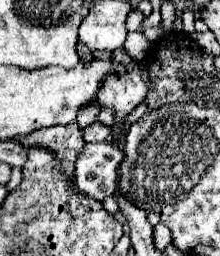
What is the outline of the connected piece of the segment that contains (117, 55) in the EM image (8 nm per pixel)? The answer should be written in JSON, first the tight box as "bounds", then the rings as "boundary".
{"bounds":[92,49,148,135],"boundary":[[[126,49],[94,51],[92,57],[94,59],[102,59],[102,61],[114,61],[114,63],[120,63],[120,65],[128,67],[124,73],[110,73],[110,75],[106,75],[102,85],[100,85],[100,89],[98,89],[98,93],[96,93],[96,101],[102,107],[108,107],[108,109],[116,111],[116,123],[112,125],[112,133],[120,135],[124,117],[138,103],[144,101],[144,97],[148,93],[148,85],[142,79],[138,63],[128,55]]]}

